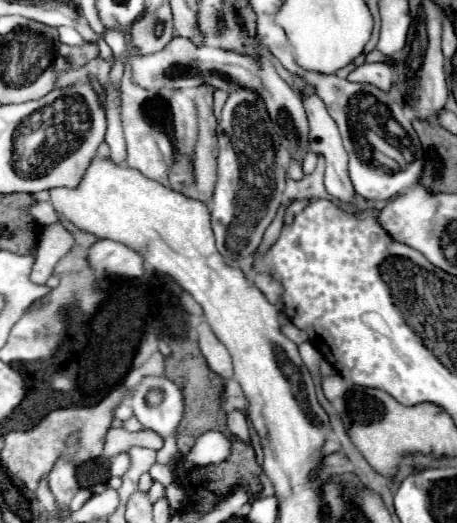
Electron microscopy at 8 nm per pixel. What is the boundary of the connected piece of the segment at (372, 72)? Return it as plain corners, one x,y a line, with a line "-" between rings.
365,63
361,67
355,67
347,79
355,81
355,83
369,83
383,91
389,91
395,81
393,71
387,63

